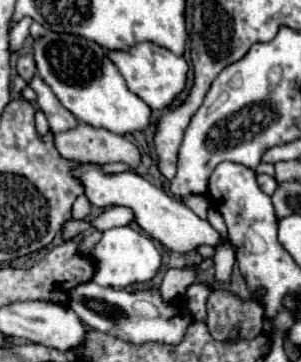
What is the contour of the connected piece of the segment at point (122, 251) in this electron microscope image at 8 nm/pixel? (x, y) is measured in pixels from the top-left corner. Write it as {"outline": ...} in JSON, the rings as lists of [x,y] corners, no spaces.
{"outline":[[[131,226],[105,230],[101,242],[93,248],[91,256],[95,258],[93,280],[99,286],[109,286],[109,288],[127,288],[133,284],[145,284],[159,272],[163,264],[163,258],[155,248],[153,240],[139,230],[133,230]]]}

